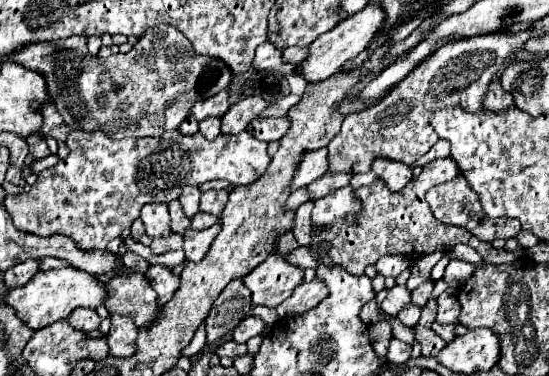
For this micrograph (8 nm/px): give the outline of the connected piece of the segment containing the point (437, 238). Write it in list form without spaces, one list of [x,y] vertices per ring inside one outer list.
[[[446,157],[446,159],[430,161],[422,169],[422,173],[418,177],[414,177],[398,193],[386,189],[384,181],[374,181],[370,187],[358,189],[354,195],[364,205],[362,221],[356,221],[354,225],[342,225],[342,221],[334,221],[334,225],[330,229],[322,231],[322,237],[326,237],[326,241],[330,241],[330,249],[332,249],[330,251],[330,263],[342,265],[352,275],[362,275],[364,267],[368,263],[376,263],[376,259],[384,253],[402,253],[402,255],[412,257],[412,253],[426,255],[426,253],[434,253],[434,251],[448,251],[456,243],[466,243],[466,245],[474,247],[480,253],[480,257],[492,265],[516,263],[518,259],[522,259],[524,249],[516,249],[516,251],[494,249],[490,243],[480,241],[478,237],[474,237],[472,233],[468,233],[464,229],[436,221],[424,195],[430,187],[454,179],[458,173],[460,173],[460,169],[458,169],[456,161]]]

